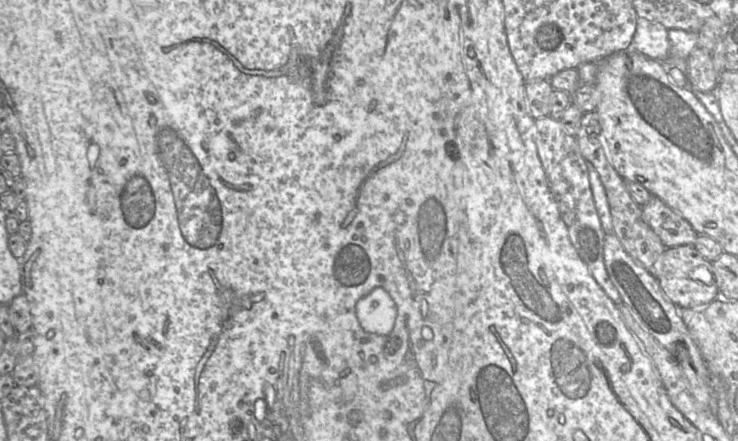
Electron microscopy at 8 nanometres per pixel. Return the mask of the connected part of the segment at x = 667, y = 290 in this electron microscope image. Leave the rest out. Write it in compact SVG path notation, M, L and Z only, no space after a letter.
M692 245L666 248L658 259L655 278L665 297L678 308L707 306L718 295L712 263L703 258Z

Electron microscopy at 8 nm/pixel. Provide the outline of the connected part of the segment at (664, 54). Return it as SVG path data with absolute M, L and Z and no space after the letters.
M638 17L631 47L651 59L664 63L667 67L676 66L686 74L686 60L668 59L670 52L668 29L660 23Z

